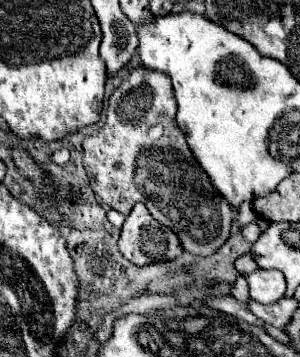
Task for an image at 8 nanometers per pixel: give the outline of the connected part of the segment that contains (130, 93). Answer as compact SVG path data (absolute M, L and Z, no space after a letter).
M146 66L128 70L122 84L108 100L104 126L100 126L100 130L90 138L84 138L82 148L90 186L102 204L118 210L124 216L130 214L136 202L146 204L148 212L160 224L168 226L180 238L182 248L194 256L210 256L228 240L234 210L228 200L224 200L224 196L220 196L220 192L214 188L208 174L200 168L192 156L184 132L176 124L176 98L172 94L172 80L168 74L150 70Z

